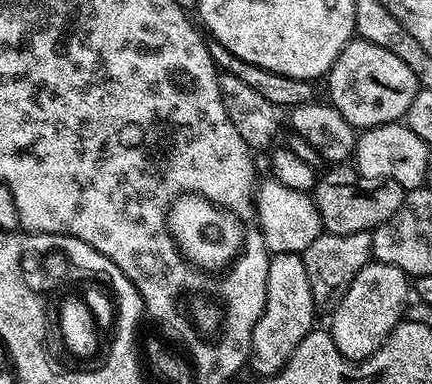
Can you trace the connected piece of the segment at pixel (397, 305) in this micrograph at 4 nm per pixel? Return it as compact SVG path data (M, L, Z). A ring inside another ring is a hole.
M371 261L360 273L356 281L348 285L348 293L333 308L328 330L334 339L336 349L345 359L361 361L375 355L384 341L403 322L408 300L412 295L412 283L396 265Z

